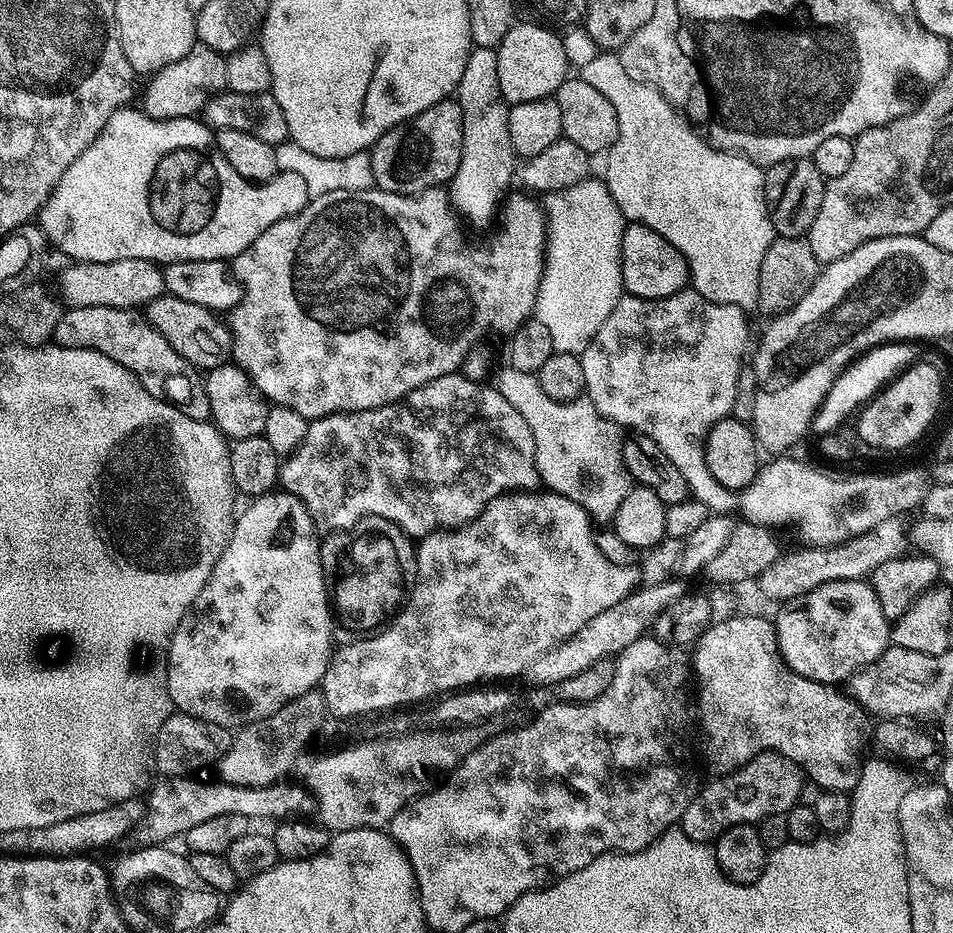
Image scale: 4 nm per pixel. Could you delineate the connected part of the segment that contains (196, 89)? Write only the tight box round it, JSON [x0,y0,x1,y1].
[142,43,226,120]

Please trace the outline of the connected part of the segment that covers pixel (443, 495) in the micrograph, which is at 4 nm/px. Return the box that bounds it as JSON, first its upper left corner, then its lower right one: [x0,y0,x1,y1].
[279,374,541,538]

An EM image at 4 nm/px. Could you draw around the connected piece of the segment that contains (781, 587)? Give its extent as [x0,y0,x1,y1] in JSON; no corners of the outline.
[758,519,906,602]

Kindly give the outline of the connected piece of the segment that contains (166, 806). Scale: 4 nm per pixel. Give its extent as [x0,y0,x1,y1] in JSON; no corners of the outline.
[131,776,310,848]

